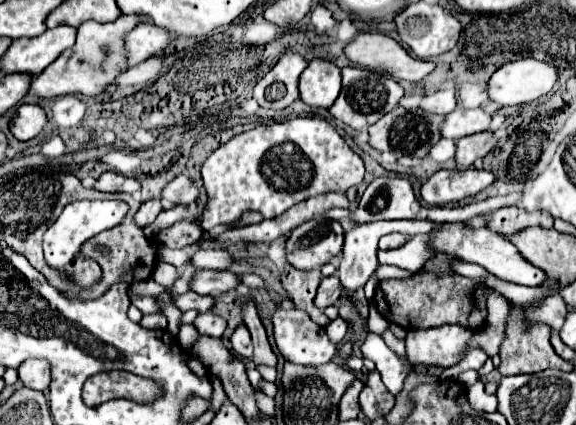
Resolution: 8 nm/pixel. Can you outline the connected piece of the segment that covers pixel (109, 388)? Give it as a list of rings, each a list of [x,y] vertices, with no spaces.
[[[103,371],[85,381],[83,399],[87,405],[101,405],[113,397],[151,403],[163,395],[163,387],[153,379],[137,377],[125,371]]]

